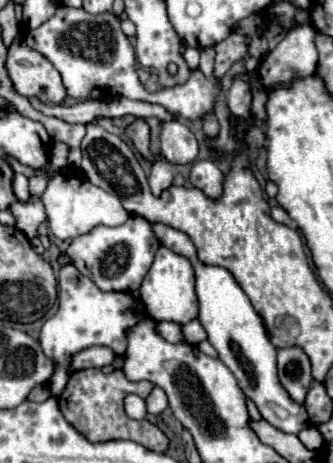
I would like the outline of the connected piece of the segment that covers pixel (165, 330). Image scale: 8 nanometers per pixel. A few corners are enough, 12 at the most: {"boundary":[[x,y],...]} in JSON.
{"boundary":[[155,322],[155,332],[167,342],[183,342],[181,326]]}

